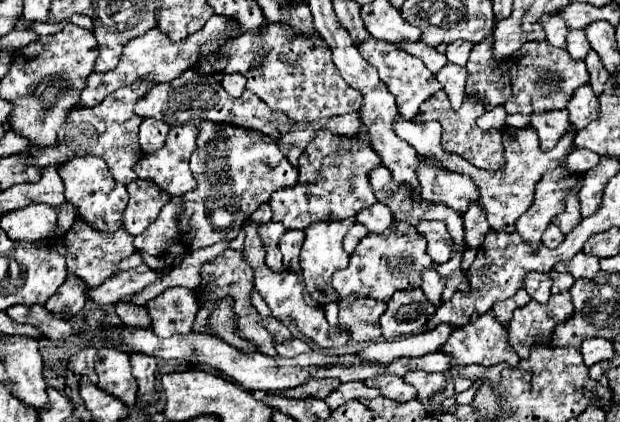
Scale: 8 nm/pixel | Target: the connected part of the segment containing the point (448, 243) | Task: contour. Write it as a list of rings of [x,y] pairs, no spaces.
[[[426,220],[426,222],[420,222],[416,228],[428,240],[428,250],[426,250],[428,256],[436,264],[446,262],[450,258],[450,252],[452,252],[452,238],[448,236],[446,224],[436,222],[436,220]]]

